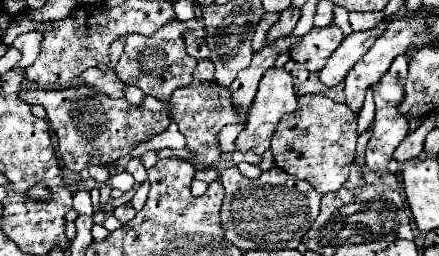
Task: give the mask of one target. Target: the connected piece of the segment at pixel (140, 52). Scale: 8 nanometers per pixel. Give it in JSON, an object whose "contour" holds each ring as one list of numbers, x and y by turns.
{"contour":[[178,20,178,22,168,22,164,28,160,28,150,38,130,34,126,38,124,54,120,56,114,72,126,84,138,86,144,94,154,96,158,100,168,100,174,90,178,90,180,86,188,86,194,80,192,72,194,72,194,68,198,64,196,58,188,56,182,32,184,32,184,22]]}

